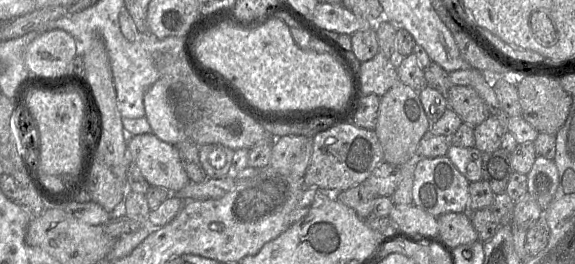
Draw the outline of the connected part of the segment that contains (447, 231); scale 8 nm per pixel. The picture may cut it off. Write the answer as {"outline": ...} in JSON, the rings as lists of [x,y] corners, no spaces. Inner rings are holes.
{"outline":[[[449,212],[438,217],[439,234],[454,248],[478,241],[469,213]]]}

